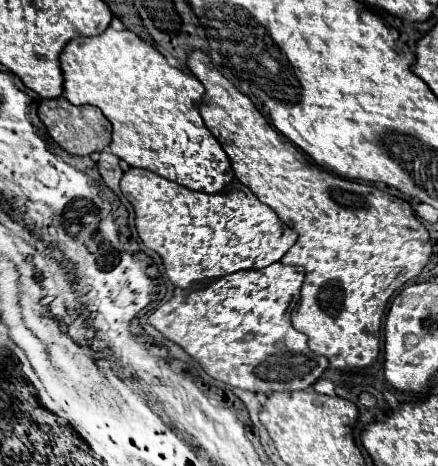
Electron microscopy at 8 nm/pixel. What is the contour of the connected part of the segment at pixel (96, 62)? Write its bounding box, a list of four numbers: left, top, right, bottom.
[59,27,233,193]

